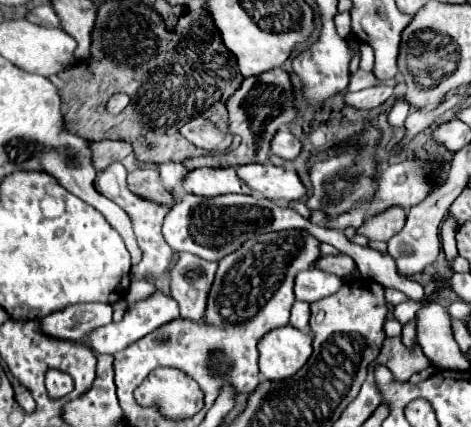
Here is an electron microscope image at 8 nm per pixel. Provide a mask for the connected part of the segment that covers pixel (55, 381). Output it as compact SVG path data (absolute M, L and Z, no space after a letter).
M50 369L46 373L46 389L48 389L48 395L52 395L50 399L56 401L66 397L74 389L74 383L72 383L72 377L68 377L66 373Z

